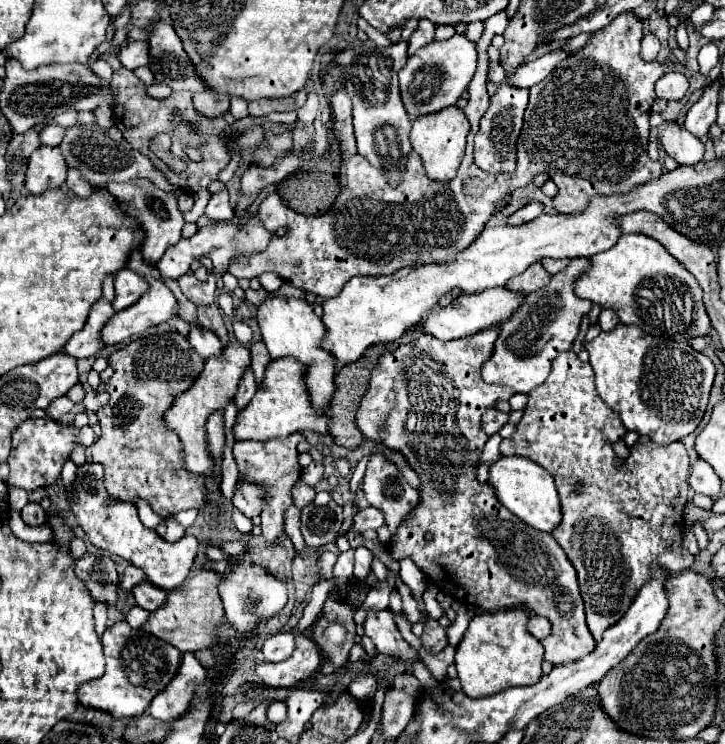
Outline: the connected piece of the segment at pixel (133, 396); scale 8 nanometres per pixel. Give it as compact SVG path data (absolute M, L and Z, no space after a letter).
M175 329L139 337L109 357L115 373L95 391L107 391L111 399L97 411L101 437L91 447L91 457L105 467L105 487L113 497L131 503L143 499L161 517L203 505L203 477L183 467L179 437L163 429L165 409L169 409L177 393L189 389L203 363L187 337Z

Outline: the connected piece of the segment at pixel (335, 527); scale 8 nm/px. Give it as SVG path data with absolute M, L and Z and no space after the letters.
M327 491L317 493L315 501L301 511L301 531L309 547L333 543L339 535L341 523L343 511Z

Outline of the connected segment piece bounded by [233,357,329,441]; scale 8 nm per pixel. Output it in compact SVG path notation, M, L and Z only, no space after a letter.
M293 357L271 361L265 367L265 377L257 387L255 397L249 401L247 407L243 407L237 413L233 425L235 441L269 441L277 437L287 437L295 431L329 433L327 417L323 413L317 413L309 405L309 397L305 393L305 385L301 377L303 377L303 365L299 361L293 361Z

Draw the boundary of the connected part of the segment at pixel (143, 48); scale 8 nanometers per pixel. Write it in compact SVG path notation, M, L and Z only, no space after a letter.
M133 41L123 45L119 59L123 67L135 69L139 65L149 65L149 41Z

